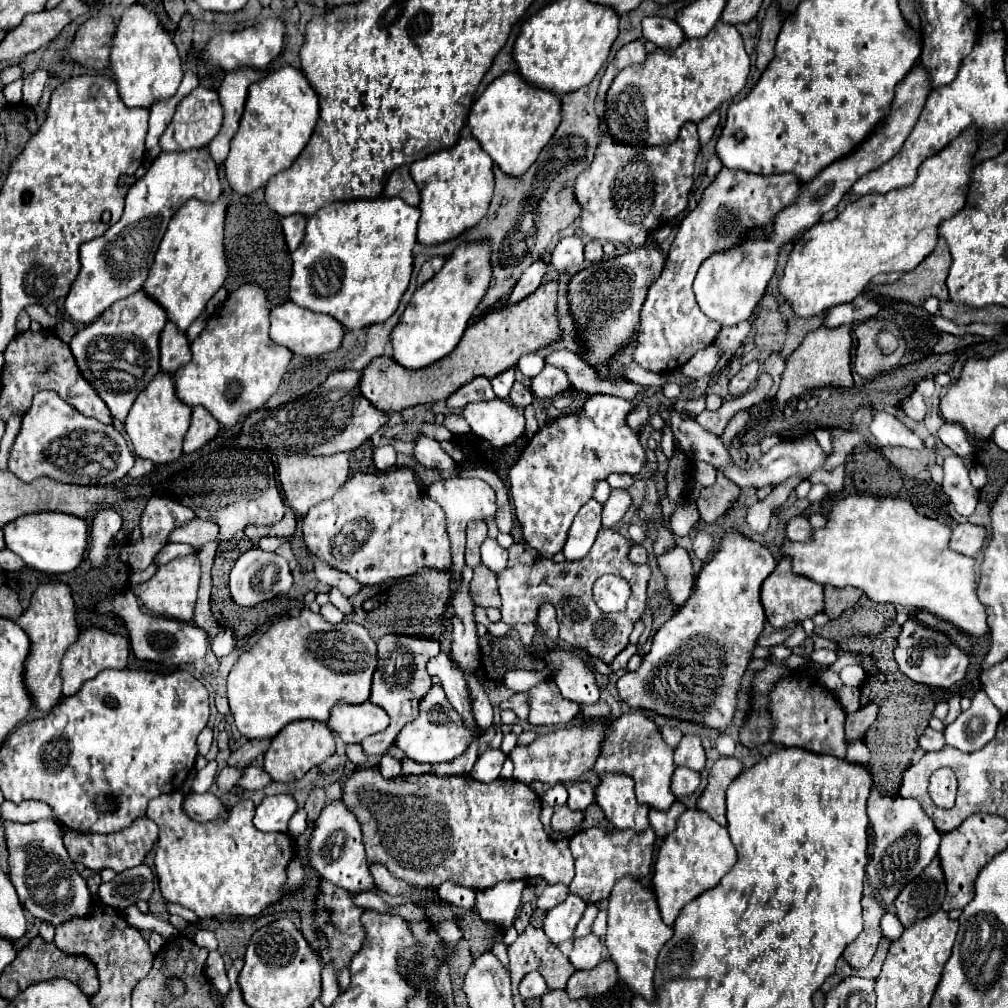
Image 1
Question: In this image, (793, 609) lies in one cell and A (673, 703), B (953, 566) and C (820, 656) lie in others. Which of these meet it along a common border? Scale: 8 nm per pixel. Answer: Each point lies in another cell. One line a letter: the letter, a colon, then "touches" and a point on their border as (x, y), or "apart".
A: touches (760, 595)
B: touches (802, 573)
C: apart

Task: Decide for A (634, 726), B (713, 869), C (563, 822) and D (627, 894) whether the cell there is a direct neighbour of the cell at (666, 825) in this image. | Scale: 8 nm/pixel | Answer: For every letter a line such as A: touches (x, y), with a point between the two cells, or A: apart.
A: touches (665, 810)
B: touches (676, 827)
C: apart
D: apart

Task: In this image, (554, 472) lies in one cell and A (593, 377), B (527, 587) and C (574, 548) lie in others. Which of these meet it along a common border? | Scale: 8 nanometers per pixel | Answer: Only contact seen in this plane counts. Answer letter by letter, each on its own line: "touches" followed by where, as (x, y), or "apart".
A: touches (610, 394)
B: touches (545, 557)
C: touches (571, 524)

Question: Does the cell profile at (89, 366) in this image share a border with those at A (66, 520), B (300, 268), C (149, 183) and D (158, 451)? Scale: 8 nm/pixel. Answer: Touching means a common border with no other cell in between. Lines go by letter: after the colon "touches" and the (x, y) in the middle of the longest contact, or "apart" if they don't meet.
A: apart
B: apart
C: touches (113, 303)
D: touches (139, 393)

